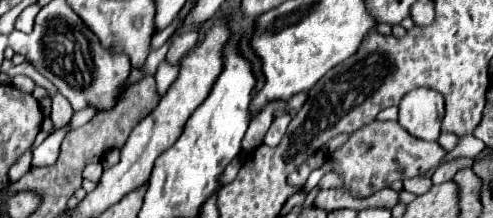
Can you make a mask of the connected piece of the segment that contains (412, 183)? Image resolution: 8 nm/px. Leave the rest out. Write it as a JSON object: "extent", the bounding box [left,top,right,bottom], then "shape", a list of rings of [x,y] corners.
{"extent":[403,177,432,196],"shape":[[[414,177],[403,180],[404,190],[417,194],[417,196],[425,194],[432,187],[432,181],[430,178],[424,177],[424,185],[419,185],[420,178]]]}

